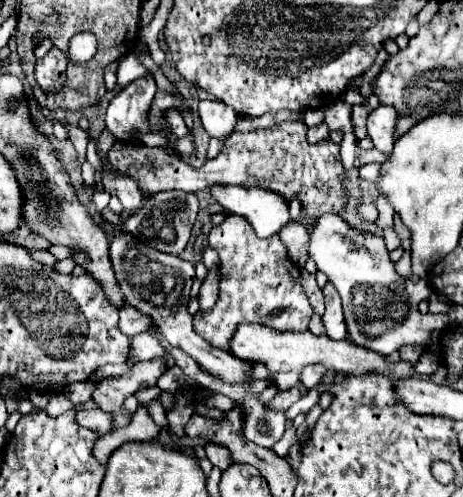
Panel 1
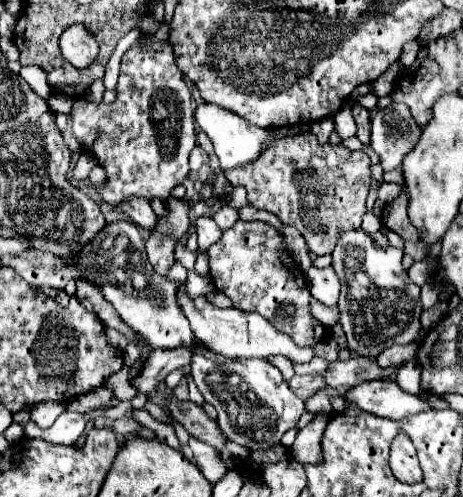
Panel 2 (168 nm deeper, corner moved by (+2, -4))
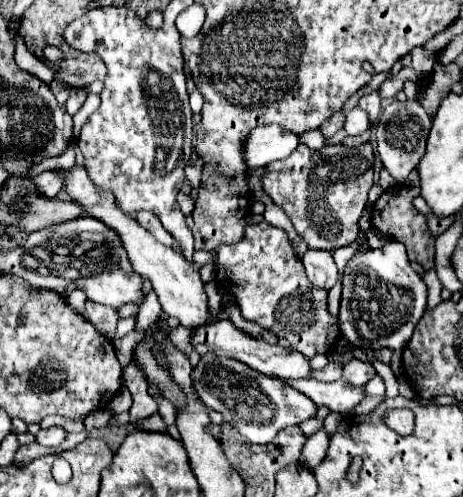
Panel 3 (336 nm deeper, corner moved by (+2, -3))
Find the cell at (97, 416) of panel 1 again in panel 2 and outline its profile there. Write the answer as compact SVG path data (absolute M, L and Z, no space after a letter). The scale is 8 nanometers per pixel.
M64 411L52 427L41 430L32 421L24 427L25 436L28 438L46 439L52 445L74 445L74 441L82 435L86 427L86 417L74 411Z

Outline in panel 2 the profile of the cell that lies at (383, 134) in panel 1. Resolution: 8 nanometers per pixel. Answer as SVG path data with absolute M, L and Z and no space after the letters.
M392 103L378 109L372 117L372 149L380 157L384 171L402 167L402 159L422 135L420 125L414 121L408 105Z

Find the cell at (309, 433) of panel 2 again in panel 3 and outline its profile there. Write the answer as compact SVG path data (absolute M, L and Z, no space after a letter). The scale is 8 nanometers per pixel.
M320 428L312 436L308 436L308 440L302 448L302 454L300 454L300 462L308 468L316 468L326 458L328 440L330 440L330 436L326 434L326 428Z

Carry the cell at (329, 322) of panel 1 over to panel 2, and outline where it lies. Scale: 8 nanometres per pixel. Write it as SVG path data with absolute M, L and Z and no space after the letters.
M310 267L306 271L306 285L312 293L314 299L322 301L324 305L336 305L338 303L338 293L340 293L340 281L338 275L334 273L332 267Z

